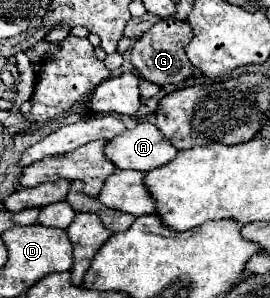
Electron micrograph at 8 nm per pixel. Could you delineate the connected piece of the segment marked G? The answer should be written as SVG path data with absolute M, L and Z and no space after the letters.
M166 19L158 21L154 27L150 27L132 47L132 65L134 69L150 83L156 85L180 85L184 79L192 75L192 63L188 61L184 47L192 39L192 29L186 21Z

